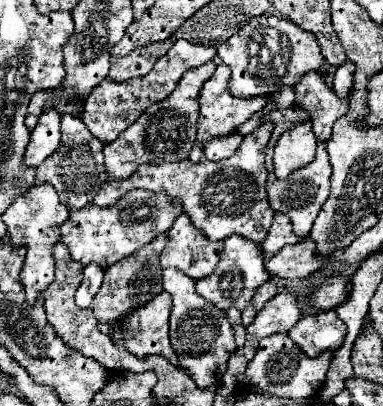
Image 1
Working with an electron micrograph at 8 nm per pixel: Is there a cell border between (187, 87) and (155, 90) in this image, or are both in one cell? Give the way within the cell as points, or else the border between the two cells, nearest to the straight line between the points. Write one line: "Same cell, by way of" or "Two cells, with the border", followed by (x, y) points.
Two cells, with the border (134, 124), (151, 105), (168, 99), (168, 96), (171, 96), (172, 92), (175, 91), (180, 78), (188, 70), (212, 61)

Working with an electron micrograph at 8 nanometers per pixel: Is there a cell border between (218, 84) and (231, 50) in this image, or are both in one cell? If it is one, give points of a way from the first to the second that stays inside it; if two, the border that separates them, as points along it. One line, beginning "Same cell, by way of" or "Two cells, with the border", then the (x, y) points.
Two cells, with the border (223, 63), (227, 64), (230, 67), (231, 76), (229, 89), (234, 96), (237, 96), (238, 98), (251, 98), (256, 96), (269, 97)

